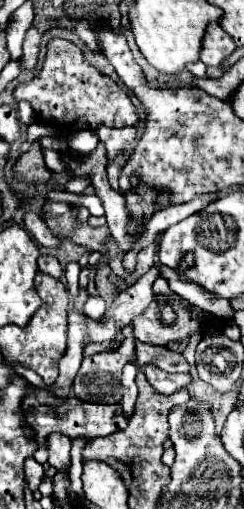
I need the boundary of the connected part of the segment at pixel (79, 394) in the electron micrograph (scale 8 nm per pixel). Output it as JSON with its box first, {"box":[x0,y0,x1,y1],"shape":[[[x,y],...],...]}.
{"box":[72,338,134,404],"shape":[[[134,338],[124,340],[116,352],[100,352],[82,360],[82,366],[74,378],[72,394],[84,402],[116,404],[122,400],[120,378],[122,368],[128,362],[122,356],[134,354]]]}

